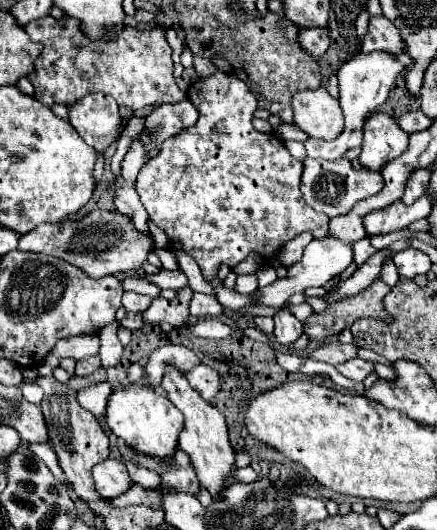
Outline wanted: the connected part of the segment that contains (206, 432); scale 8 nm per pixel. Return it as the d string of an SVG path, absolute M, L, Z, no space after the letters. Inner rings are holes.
M169 367L169 371L165 373L161 385L167 391L169 401L173 401L175 407L185 415L185 427L179 437L179 447L189 455L191 465L197 471L201 489L207 489L215 501L221 499L227 489L227 477L231 477L235 471L235 451L227 437L227 423L223 413L205 403L201 395L197 395L197 391L189 387L185 375L181 375L181 371L173 371L173 367Z

